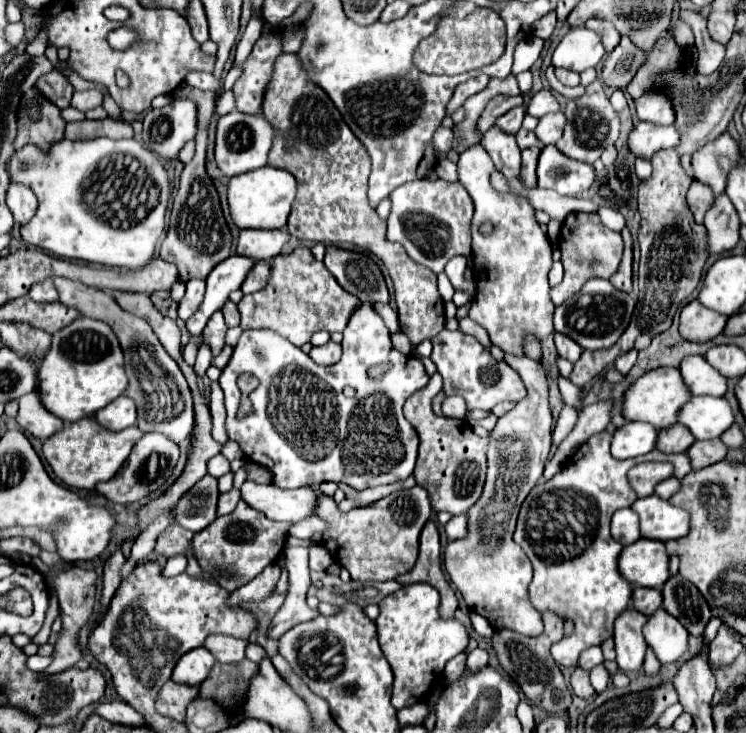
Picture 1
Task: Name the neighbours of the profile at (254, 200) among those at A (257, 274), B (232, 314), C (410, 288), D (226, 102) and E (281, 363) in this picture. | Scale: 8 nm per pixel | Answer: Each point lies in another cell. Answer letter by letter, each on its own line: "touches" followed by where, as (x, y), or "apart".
A: apart
B: apart
C: touches (296, 188)
D: apart
E: apart

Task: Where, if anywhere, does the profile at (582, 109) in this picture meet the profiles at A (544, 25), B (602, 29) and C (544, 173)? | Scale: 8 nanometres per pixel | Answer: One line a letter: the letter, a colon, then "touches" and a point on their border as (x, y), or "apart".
A: apart
B: apart
C: touches (571, 158)

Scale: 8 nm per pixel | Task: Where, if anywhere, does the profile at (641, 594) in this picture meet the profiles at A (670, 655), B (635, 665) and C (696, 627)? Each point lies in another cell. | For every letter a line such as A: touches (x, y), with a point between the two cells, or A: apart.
A: touches (655, 611)
B: touches (639, 611)
C: touches (662, 597)

